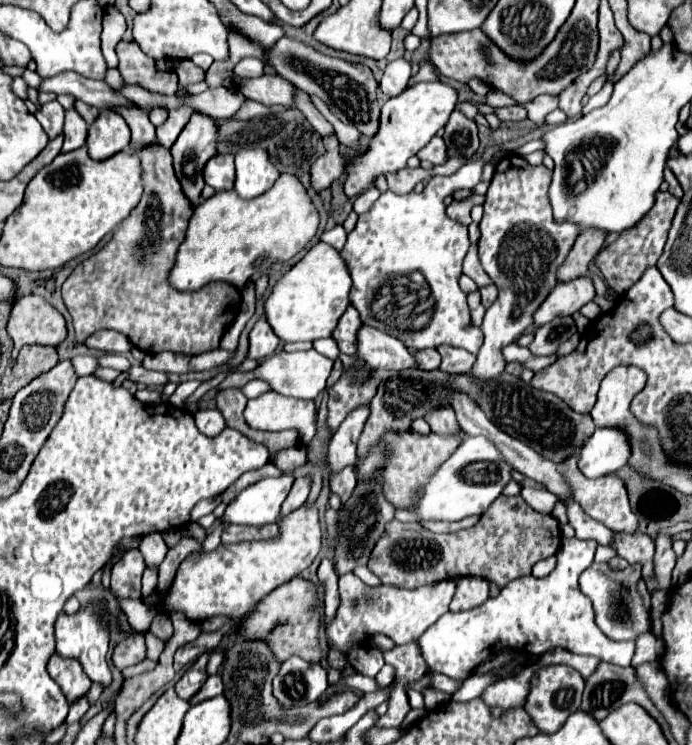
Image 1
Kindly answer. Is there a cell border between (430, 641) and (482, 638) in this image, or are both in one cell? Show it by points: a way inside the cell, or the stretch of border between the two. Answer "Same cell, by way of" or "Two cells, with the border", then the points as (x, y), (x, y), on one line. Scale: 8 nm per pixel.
Same cell, by way of (456, 638)

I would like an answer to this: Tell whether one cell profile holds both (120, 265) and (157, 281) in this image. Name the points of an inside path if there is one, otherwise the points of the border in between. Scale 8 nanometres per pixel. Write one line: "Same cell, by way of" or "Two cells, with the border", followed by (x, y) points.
Same cell, by way of (139, 268)

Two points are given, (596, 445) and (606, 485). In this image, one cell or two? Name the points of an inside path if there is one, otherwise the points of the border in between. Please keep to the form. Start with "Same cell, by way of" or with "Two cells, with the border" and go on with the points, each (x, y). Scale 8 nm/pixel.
Two cells, with the border (582, 445), (582, 452), (580, 453), (578, 467), (579, 470), (581, 470), (581, 472), (585, 473), (585, 476), (595, 479), (596, 477), (617, 473)

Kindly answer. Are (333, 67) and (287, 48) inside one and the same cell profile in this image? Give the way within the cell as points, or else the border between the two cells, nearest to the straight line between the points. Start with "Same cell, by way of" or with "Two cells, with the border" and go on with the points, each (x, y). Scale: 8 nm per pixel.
Same cell, by way of (310, 57)

